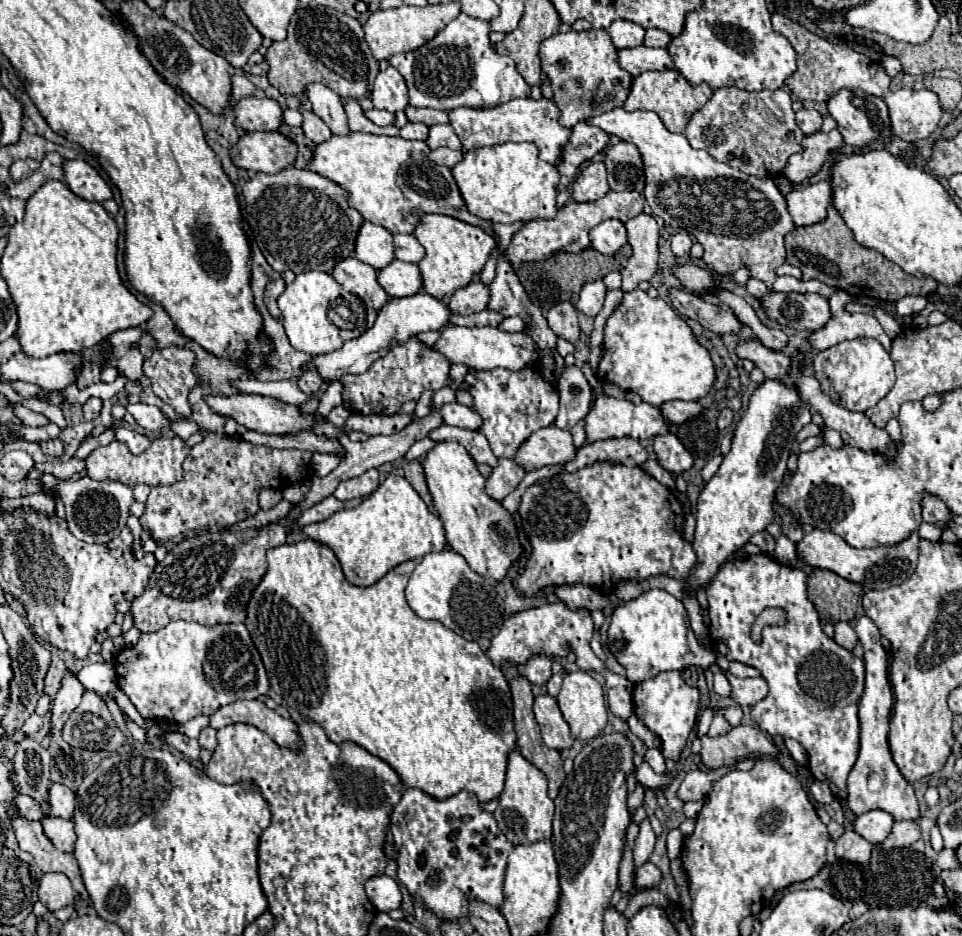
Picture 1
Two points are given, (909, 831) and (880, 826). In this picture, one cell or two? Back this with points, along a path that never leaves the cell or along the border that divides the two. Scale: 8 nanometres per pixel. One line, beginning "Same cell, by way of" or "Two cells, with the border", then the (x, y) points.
Two cells, with the border (881, 844), (888, 838), (888, 835), (891, 833), (895, 821)

